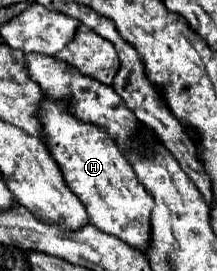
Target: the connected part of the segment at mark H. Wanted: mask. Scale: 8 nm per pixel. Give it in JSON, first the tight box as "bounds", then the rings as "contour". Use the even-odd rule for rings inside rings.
{"bounds":[40,99,154,253],"contour":[[[44,99],[40,121],[44,125],[44,143],[60,165],[68,187],[84,203],[90,223],[100,231],[114,235],[126,241],[130,247],[146,253],[146,249],[150,247],[150,211],[154,199],[138,183],[132,165],[116,147],[116,143],[112,143],[112,139],[102,129],[96,129],[94,125],[82,123],[72,117],[66,111],[64,101],[56,103],[52,99]]]}

